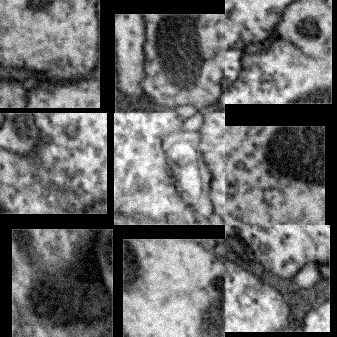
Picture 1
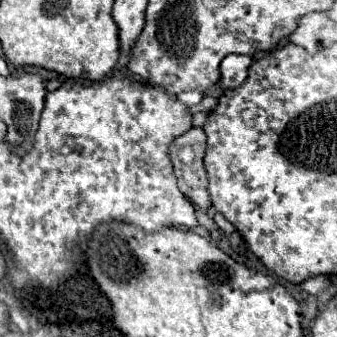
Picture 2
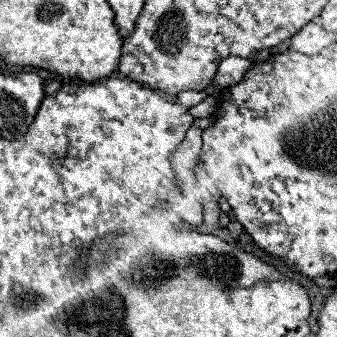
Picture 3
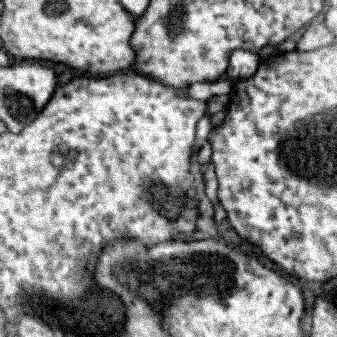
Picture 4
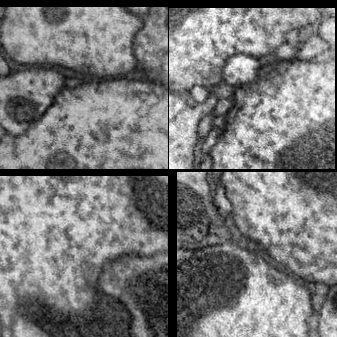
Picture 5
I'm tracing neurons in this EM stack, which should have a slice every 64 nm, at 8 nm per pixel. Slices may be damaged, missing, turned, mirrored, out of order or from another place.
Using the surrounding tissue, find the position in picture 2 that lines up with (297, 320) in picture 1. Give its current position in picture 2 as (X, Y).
(304, 326)

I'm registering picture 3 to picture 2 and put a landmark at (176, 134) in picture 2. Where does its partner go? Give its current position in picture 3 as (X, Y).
(170, 138)

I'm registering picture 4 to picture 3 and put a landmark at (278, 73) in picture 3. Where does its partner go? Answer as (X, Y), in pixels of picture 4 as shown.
(284, 69)

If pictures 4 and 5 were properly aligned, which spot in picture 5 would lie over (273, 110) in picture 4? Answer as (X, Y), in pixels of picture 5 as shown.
(270, 117)

